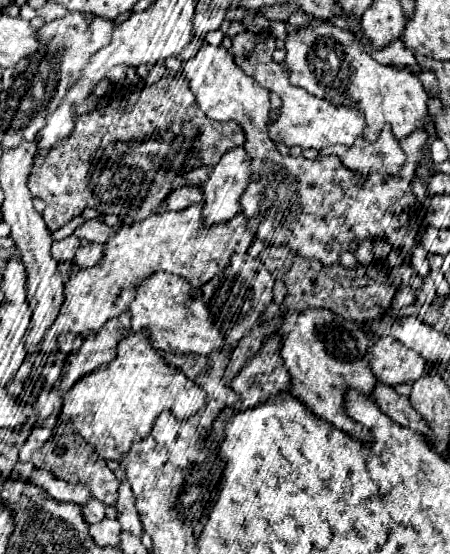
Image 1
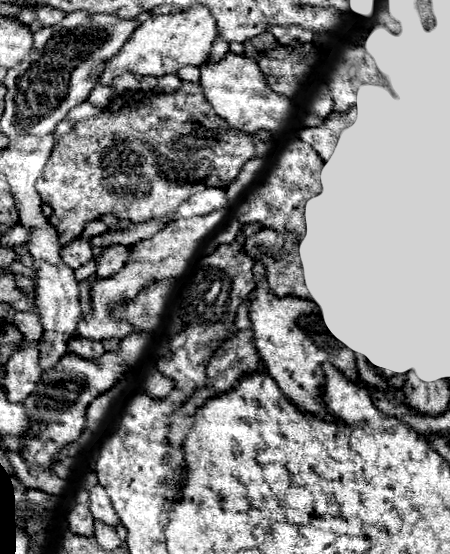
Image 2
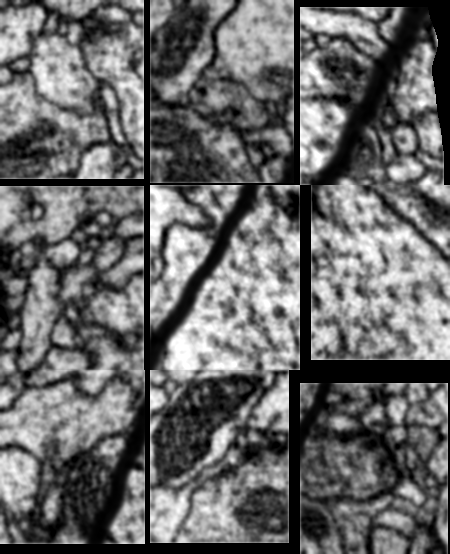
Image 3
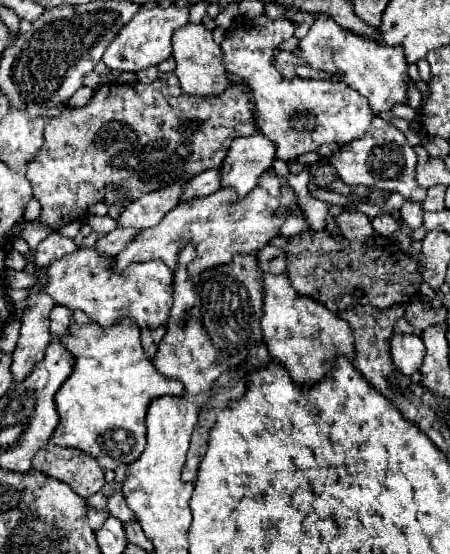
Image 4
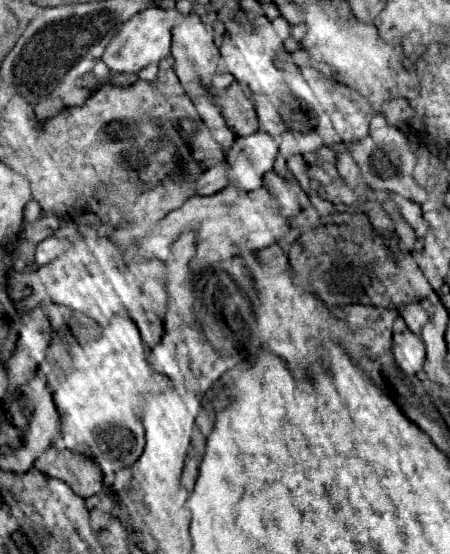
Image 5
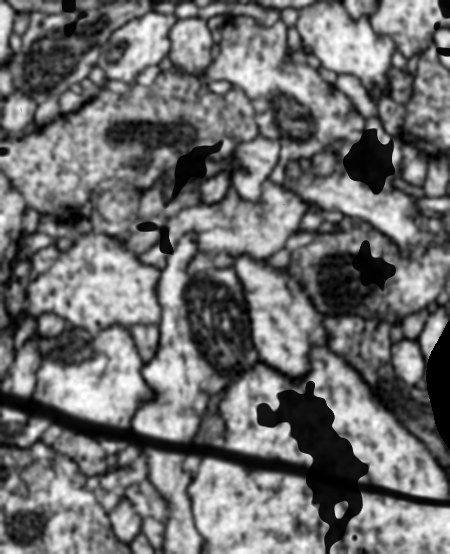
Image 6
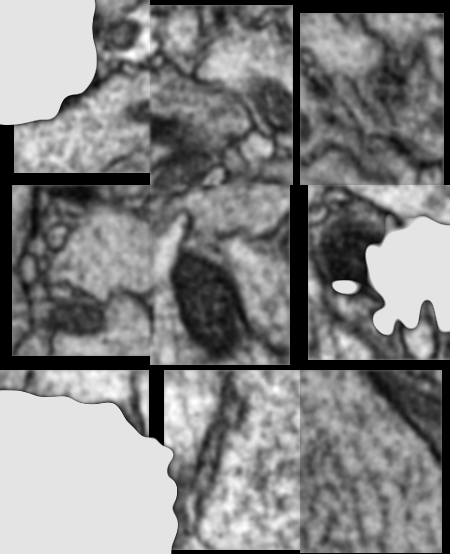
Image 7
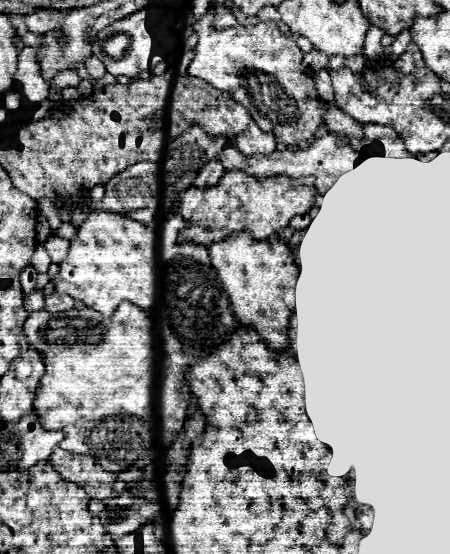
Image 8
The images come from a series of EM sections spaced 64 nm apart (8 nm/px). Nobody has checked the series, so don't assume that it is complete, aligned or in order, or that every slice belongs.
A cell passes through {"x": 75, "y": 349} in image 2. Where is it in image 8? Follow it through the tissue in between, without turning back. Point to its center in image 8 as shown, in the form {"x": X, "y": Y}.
{"x": 56, "y": 304}

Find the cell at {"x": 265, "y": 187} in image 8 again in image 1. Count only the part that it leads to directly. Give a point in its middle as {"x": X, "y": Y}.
{"x": 175, "y": 243}

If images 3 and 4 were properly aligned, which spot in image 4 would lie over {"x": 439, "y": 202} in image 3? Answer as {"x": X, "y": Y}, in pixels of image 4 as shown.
{"x": 444, "y": 405}

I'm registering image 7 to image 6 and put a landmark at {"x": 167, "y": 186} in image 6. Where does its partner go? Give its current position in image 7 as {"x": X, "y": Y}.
{"x": 161, "y": 181}

